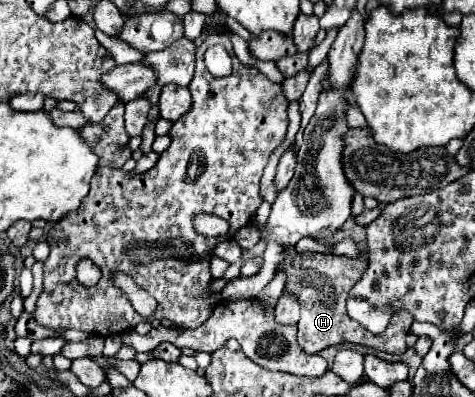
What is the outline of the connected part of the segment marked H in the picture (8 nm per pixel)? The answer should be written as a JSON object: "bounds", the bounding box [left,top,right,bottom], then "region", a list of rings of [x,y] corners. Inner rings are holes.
{"bounds":[276,246,412,354],"region":[[[286,246],[286,258],[276,268],[276,272],[286,274],[286,286],[284,292],[290,292],[292,296],[298,296],[300,302],[300,322],[298,322],[298,344],[308,354],[318,354],[326,346],[332,344],[362,344],[376,350],[384,350],[390,354],[404,354],[408,350],[406,346],[406,334],[412,326],[412,316],[408,312],[396,312],[390,320],[390,326],[382,334],[372,334],[346,314],[346,298],[350,288],[360,280],[362,272],[366,270],[366,260],[356,260],[350,256],[338,256],[338,254],[298,254],[296,248]]]}

